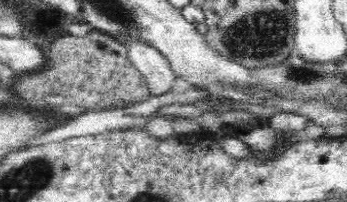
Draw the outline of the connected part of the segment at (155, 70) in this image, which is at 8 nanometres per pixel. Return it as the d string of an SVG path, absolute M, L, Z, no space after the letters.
M125 38L132 65L146 78L150 94L160 96L170 93L176 83L176 74L168 58L158 48L140 38Z

